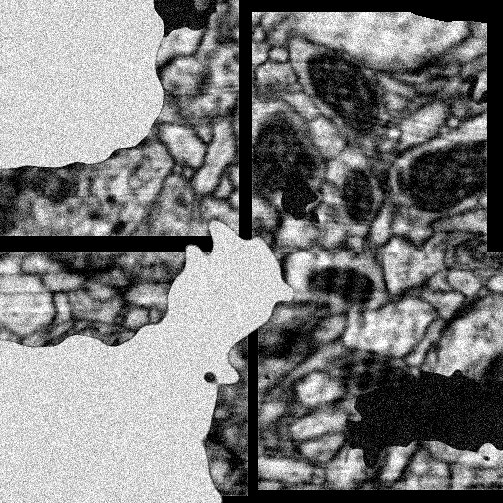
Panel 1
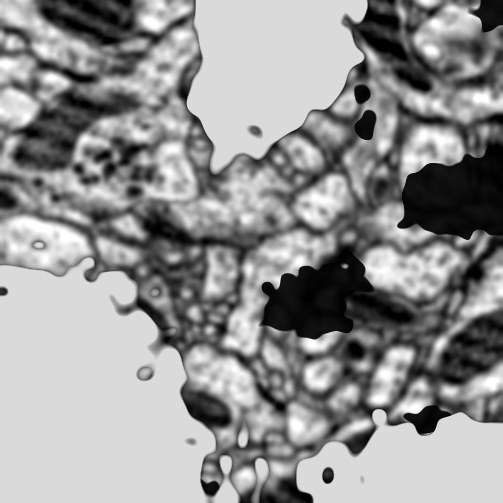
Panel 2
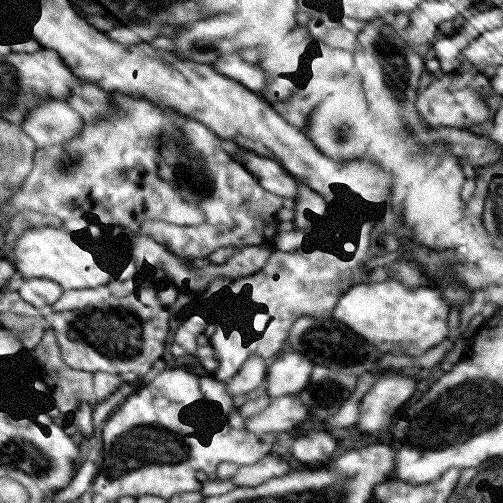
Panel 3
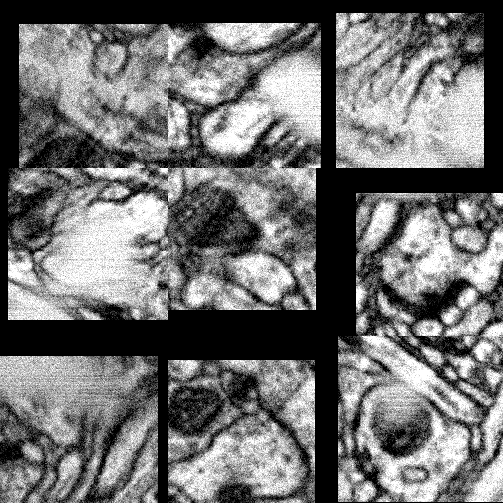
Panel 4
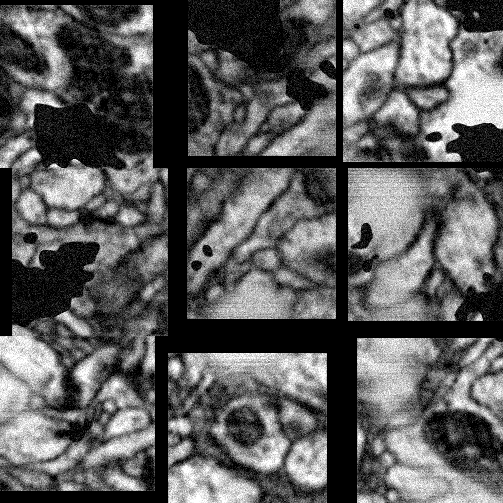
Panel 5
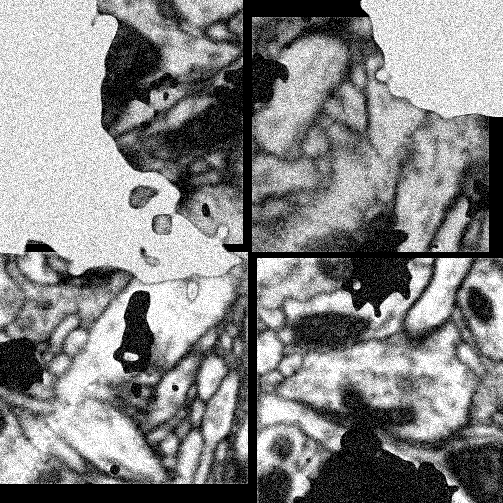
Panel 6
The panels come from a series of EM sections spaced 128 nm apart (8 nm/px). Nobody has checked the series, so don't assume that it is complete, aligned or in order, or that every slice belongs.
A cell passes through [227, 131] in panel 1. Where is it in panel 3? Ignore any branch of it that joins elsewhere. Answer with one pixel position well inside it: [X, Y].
[271, 3]

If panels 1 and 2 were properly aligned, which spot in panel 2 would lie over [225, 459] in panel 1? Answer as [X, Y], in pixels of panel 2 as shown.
[265, 409]

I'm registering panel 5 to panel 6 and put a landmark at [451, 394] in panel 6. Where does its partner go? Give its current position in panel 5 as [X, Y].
[432, 359]

